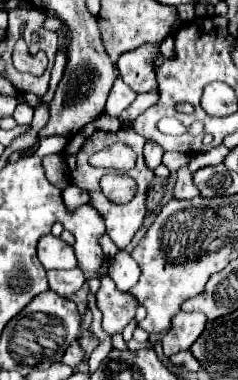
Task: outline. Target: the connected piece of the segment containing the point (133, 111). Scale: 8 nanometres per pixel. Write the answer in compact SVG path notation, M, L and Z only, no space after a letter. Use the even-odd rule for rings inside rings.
M158 91L138 94L131 105L121 113L119 117L120 121L124 124L133 122L147 108L154 105L158 101L158 99Z

